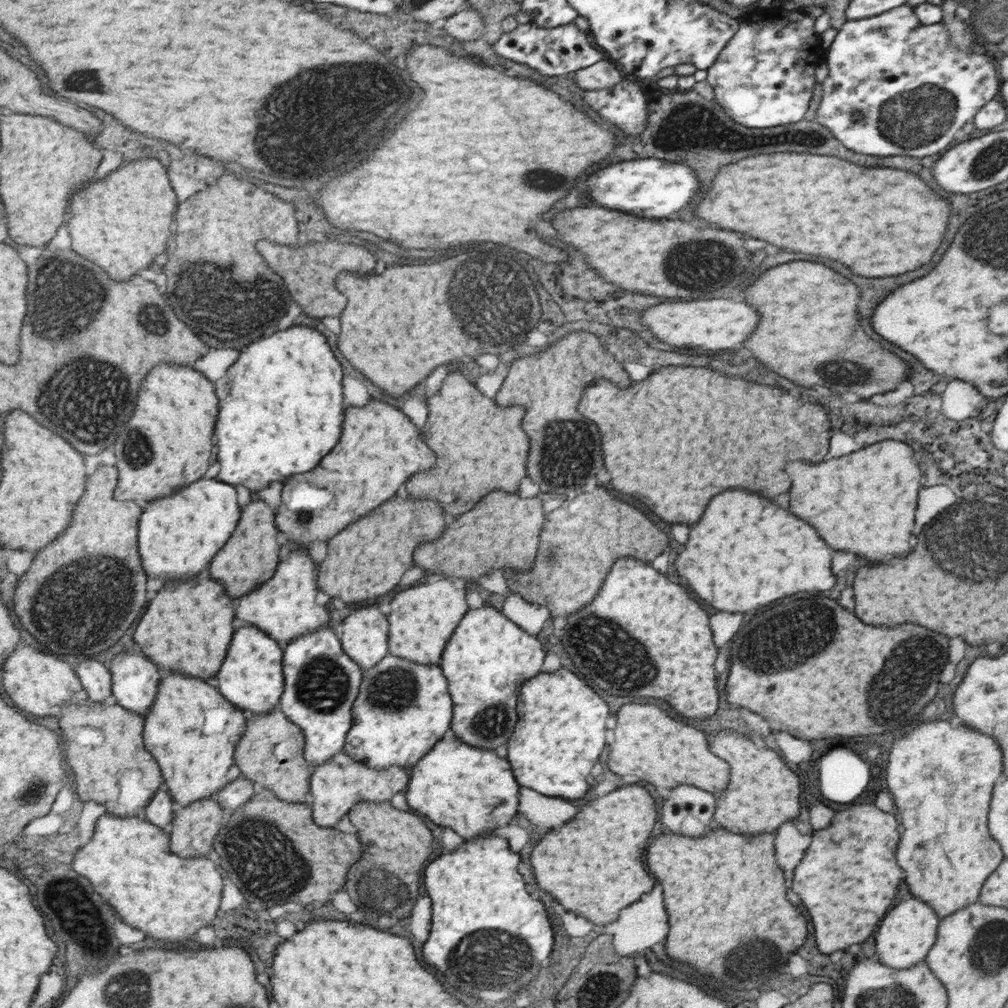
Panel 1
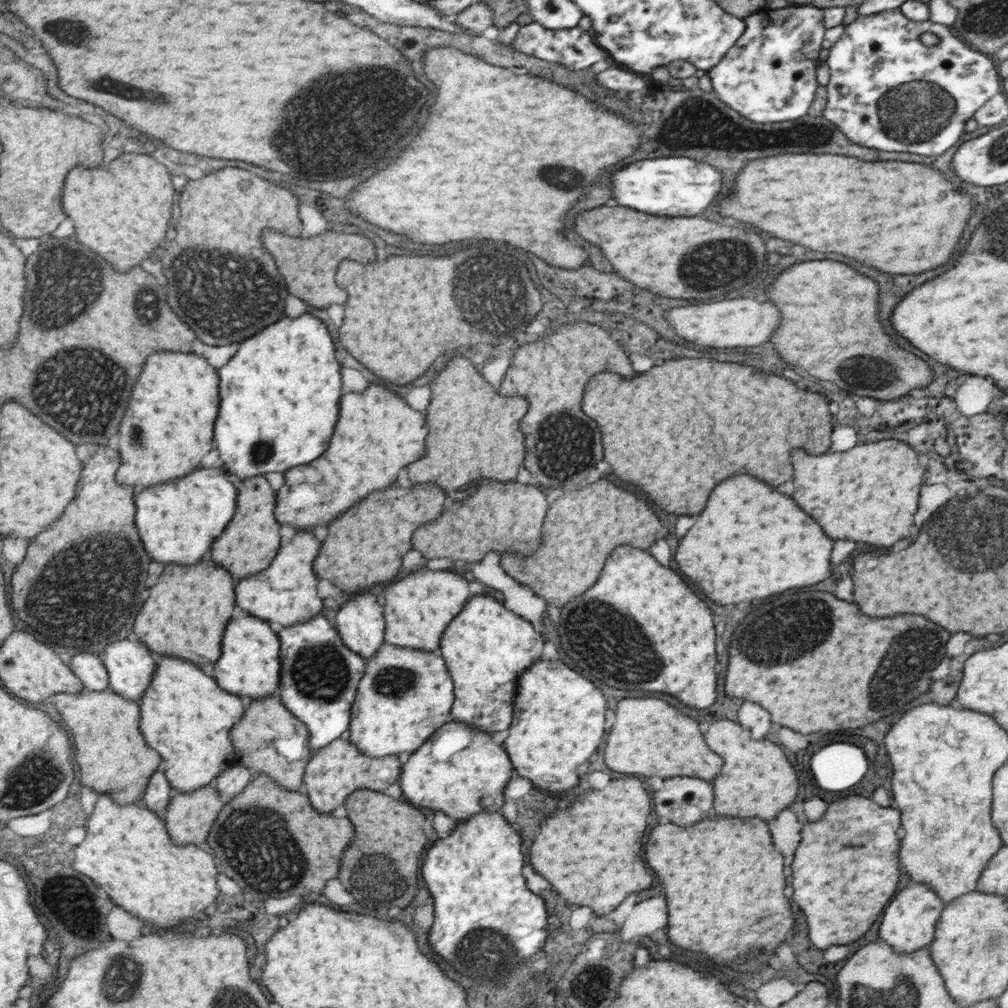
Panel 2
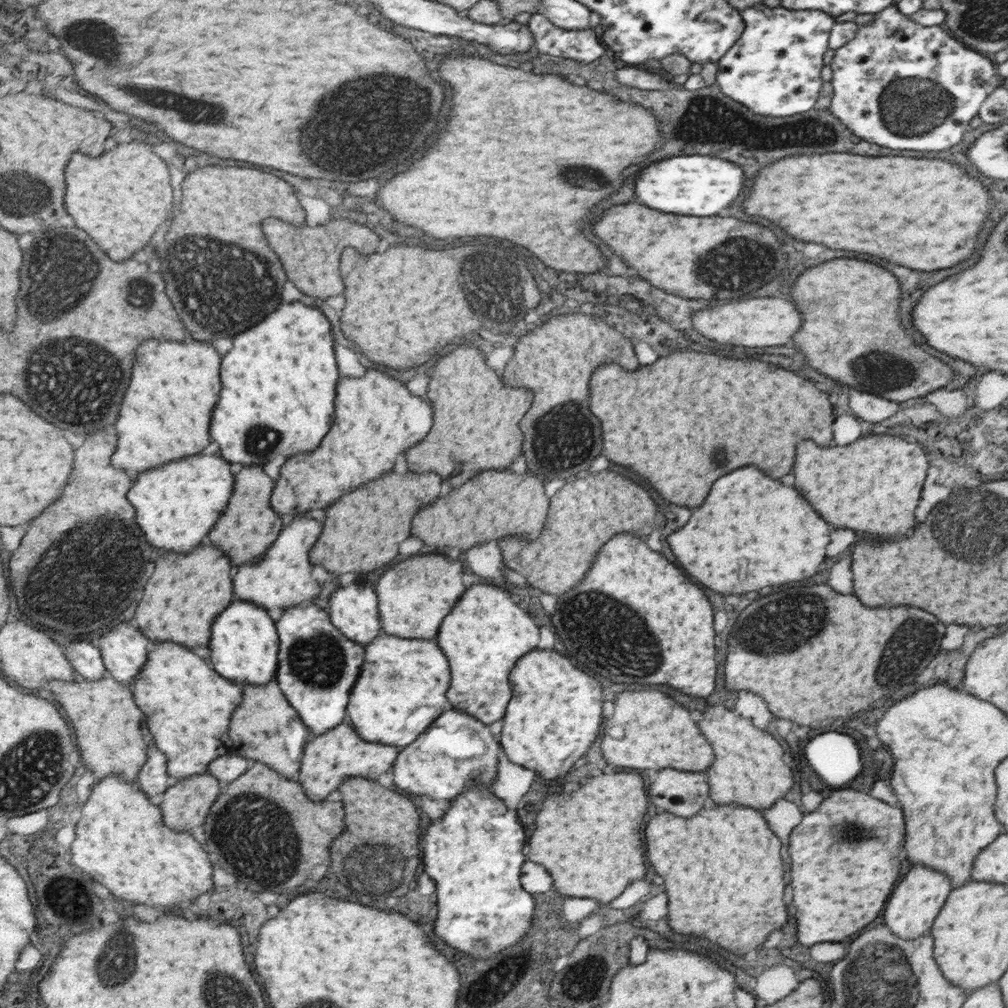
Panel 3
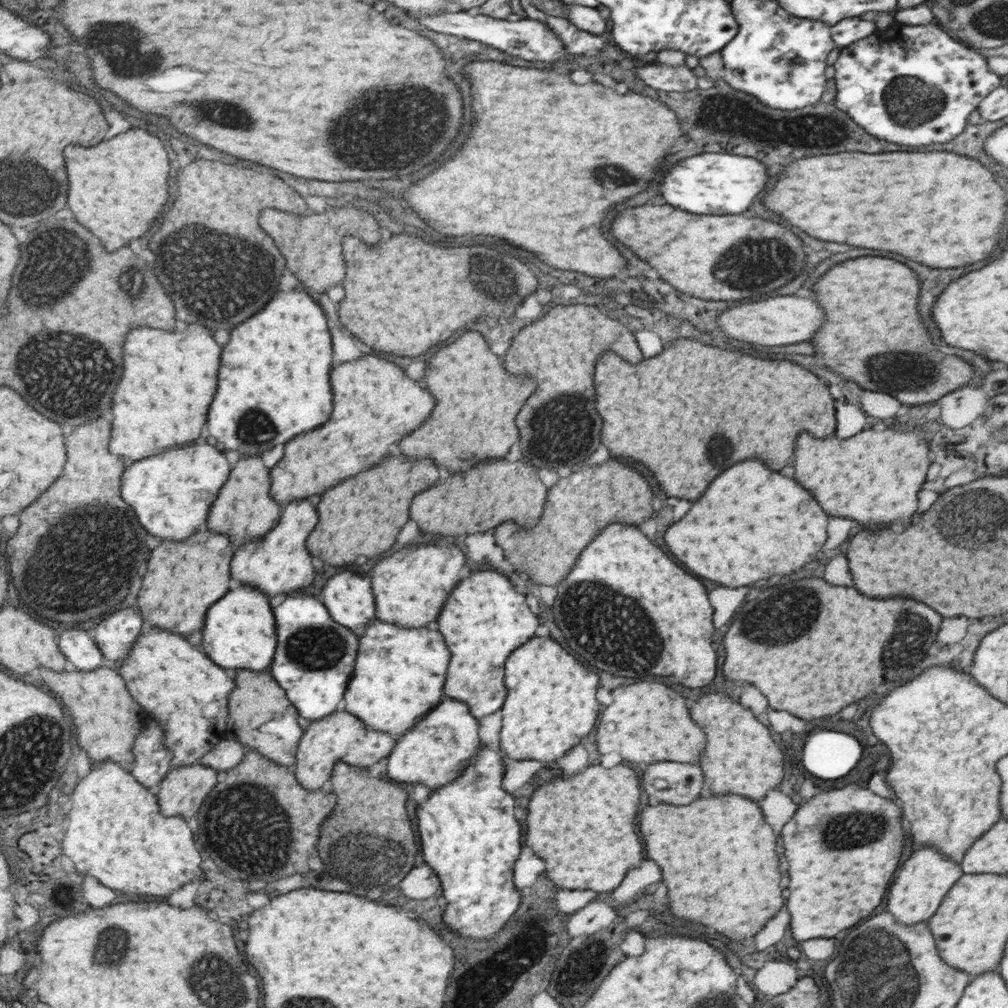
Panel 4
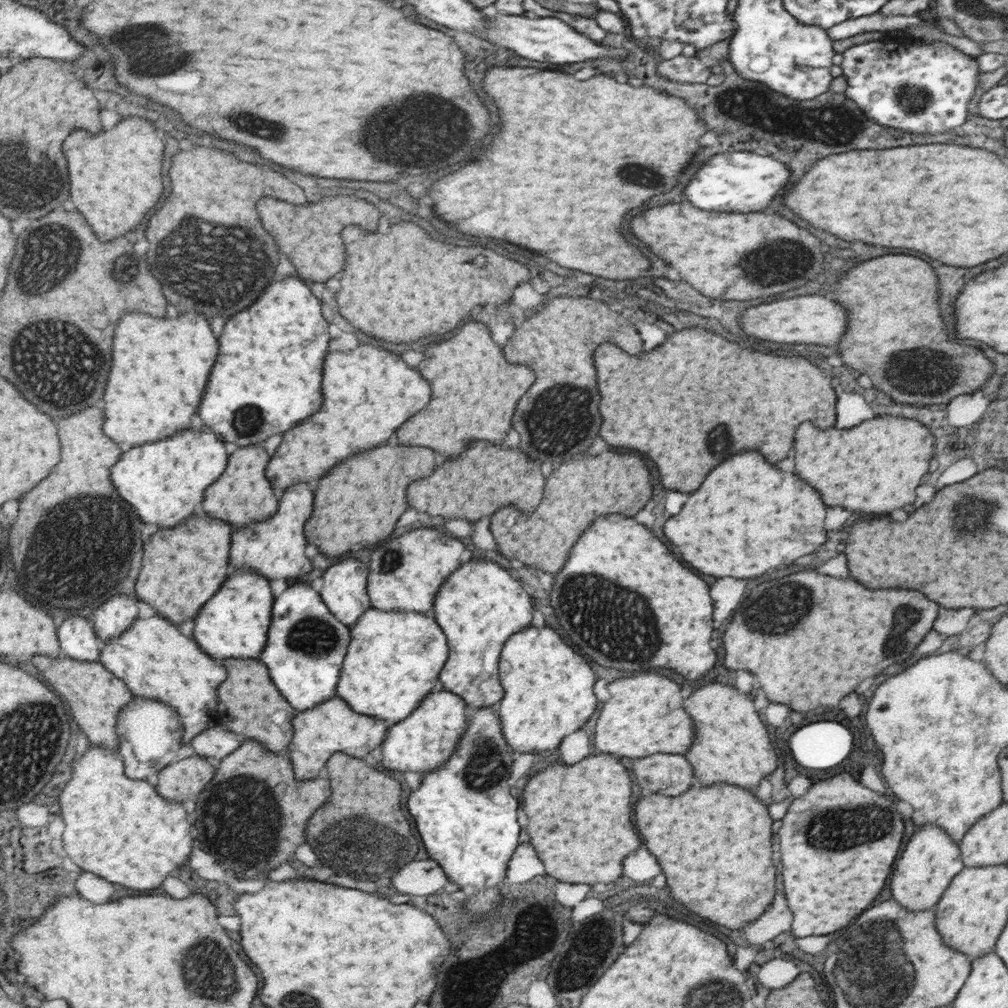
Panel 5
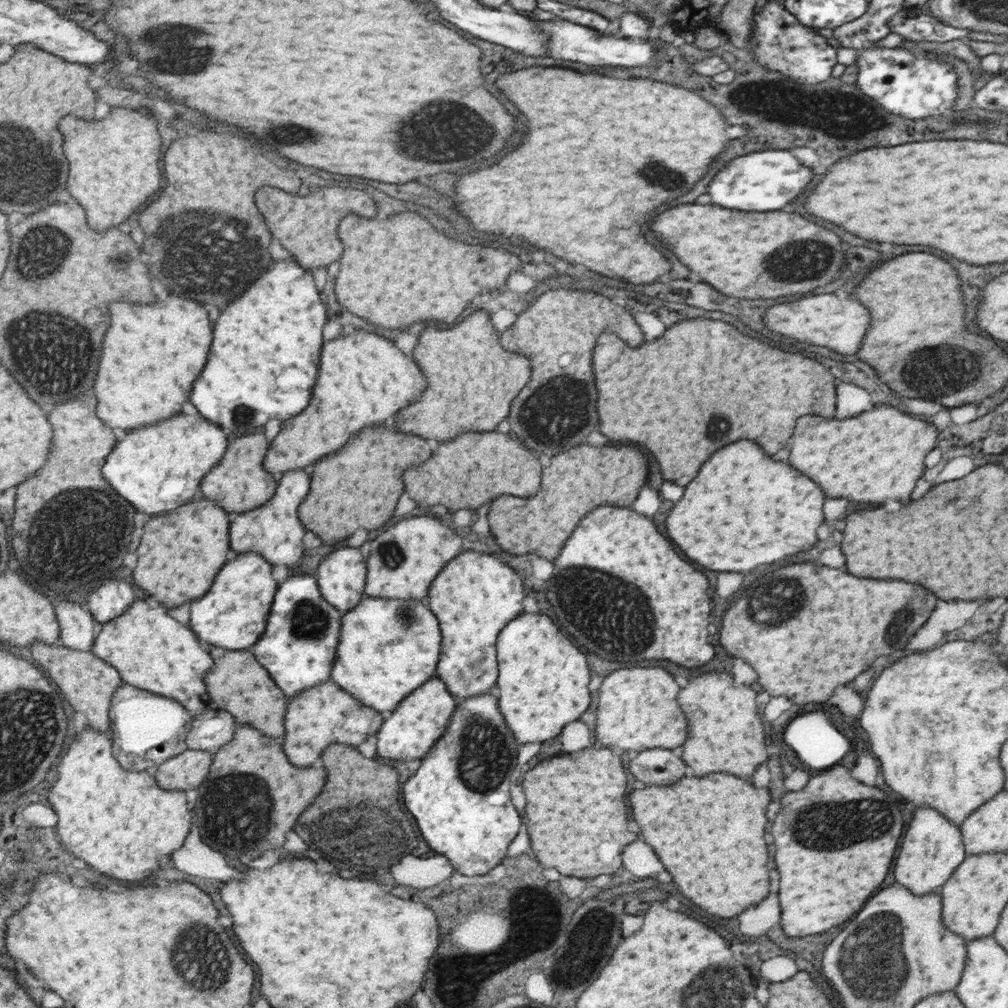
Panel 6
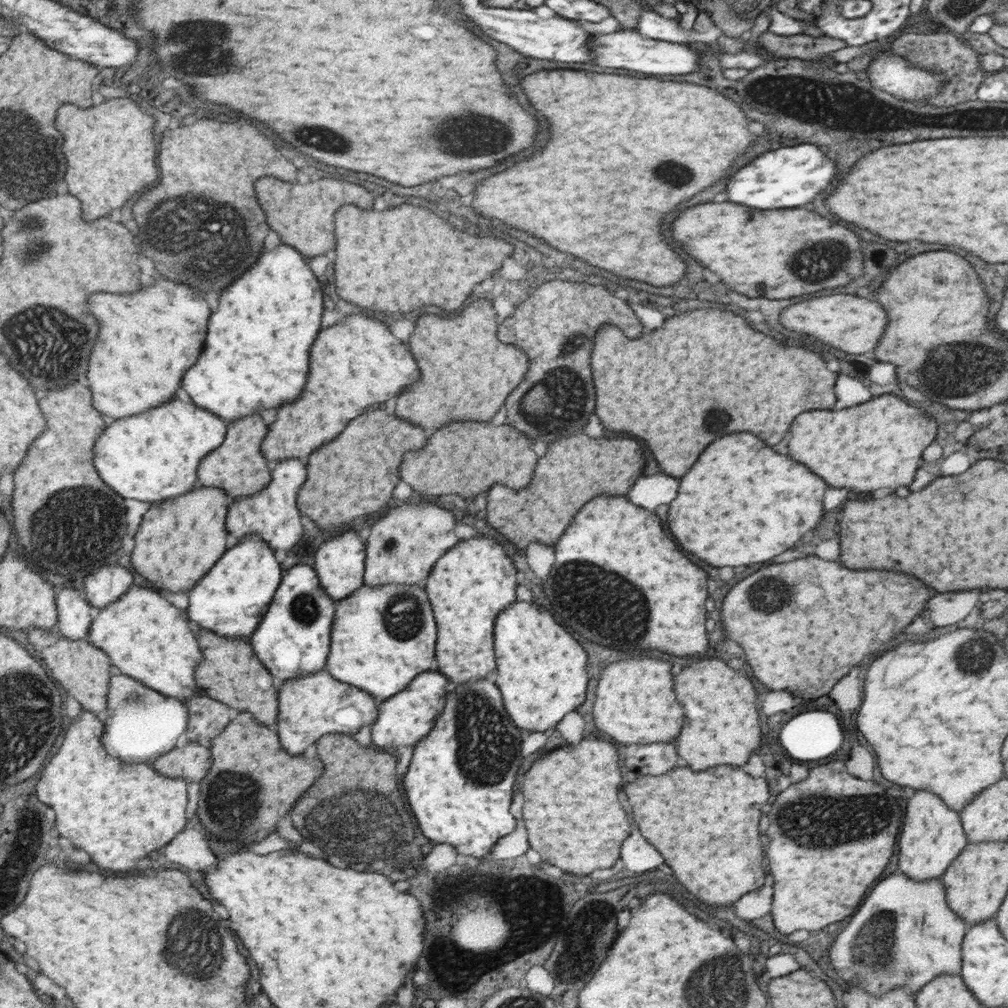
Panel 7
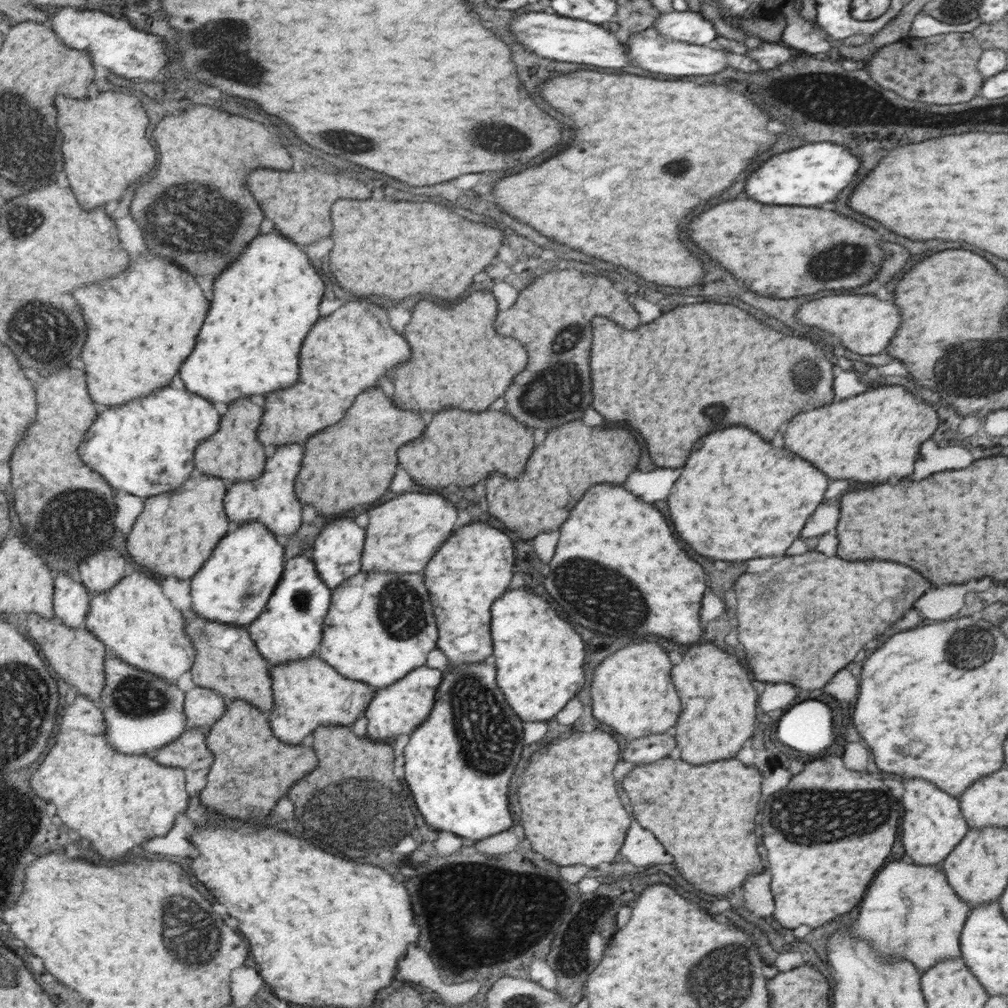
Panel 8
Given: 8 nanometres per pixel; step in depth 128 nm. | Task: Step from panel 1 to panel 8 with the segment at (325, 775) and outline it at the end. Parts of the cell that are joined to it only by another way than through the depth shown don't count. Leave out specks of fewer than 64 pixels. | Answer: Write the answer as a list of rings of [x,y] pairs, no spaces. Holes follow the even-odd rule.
[[[320,656],[274,665],[271,675],[274,679],[275,696],[278,700],[277,706],[272,710],[271,724],[276,735],[282,741],[290,742],[290,744],[302,744],[310,734],[314,735],[322,726],[331,724],[351,726],[354,722],[358,722],[358,717],[365,714],[376,694],[372,686],[364,681],[352,680],[344,676],[329,661]]]

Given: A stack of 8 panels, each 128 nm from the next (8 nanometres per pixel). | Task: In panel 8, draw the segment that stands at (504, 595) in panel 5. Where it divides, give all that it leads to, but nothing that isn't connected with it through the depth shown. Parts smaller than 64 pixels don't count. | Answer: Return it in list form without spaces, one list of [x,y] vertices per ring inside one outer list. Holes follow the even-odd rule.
[[[488,524],[464,526],[450,536],[424,572],[430,596],[434,596],[434,608],[438,608],[438,628],[442,628],[442,644],[438,648],[448,659],[447,668],[484,662],[492,654],[490,608],[512,582],[514,548],[510,540]]]

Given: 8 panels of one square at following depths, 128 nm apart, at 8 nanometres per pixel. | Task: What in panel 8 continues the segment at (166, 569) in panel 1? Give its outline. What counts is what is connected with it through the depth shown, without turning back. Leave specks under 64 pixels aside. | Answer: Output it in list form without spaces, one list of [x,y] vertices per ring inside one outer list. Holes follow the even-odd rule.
[[[167,386],[150,396],[139,398],[130,404],[108,407],[99,415],[89,430],[81,446],[81,456],[97,473],[102,473],[116,490],[129,492],[134,496],[158,496],[177,491],[184,486],[196,470],[198,447],[221,430],[224,409],[212,400],[192,392],[188,386],[184,390]]]

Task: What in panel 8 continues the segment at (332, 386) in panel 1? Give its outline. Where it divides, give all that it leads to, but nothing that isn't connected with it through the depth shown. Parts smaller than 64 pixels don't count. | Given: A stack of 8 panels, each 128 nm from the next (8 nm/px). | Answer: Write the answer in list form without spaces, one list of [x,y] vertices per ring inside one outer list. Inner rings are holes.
[[[278,232],[276,234],[264,234],[258,240],[254,240],[254,244],[248,248],[248,252],[238,262],[234,262],[224,272],[224,276],[220,276],[220,280],[216,284],[216,298],[214,298],[214,308],[210,312],[210,320],[206,322],[206,328],[202,330],[202,336],[200,336],[200,342],[198,342],[198,348],[196,348],[194,356],[189,358],[187,360],[188,364],[182,367],[181,378],[192,392],[196,392],[200,396],[212,400],[217,406],[226,409],[226,406],[238,402],[240,398],[250,398],[250,396],[258,396],[258,394],[270,394],[270,392],[276,392],[276,390],[282,390],[282,388],[292,388],[292,386],[296,386],[300,382],[300,356],[302,356],[304,340],[308,338],[308,334],[318,324],[320,314],[322,314],[320,304],[322,304],[322,300],[326,296],[326,282],[318,274],[318,270],[314,268],[314,264],[310,262],[310,258],[308,258],[308,254],[304,250],[305,247],[292,242],[290,238],[286,238],[286,236],[278,234]]]

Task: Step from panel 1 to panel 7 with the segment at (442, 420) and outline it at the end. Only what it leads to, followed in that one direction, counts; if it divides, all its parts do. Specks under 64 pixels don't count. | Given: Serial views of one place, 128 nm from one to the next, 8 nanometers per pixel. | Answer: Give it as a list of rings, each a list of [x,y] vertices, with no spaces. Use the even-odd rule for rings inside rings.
[[[474,300],[456,318],[422,316],[410,338],[410,348],[422,364],[422,380],[396,398],[398,416],[430,430],[458,420],[492,420],[528,372],[526,354],[496,338],[499,323],[488,300]]]

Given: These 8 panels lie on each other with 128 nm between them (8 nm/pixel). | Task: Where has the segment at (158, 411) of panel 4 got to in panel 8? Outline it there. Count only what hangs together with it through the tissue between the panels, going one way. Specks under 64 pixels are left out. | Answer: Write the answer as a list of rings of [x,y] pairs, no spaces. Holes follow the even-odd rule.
[[[152,253],[152,260],[146,257],[132,259],[129,268],[126,274],[118,278],[108,278],[106,284],[94,284],[76,292],[90,326],[90,340],[84,350],[84,360],[88,364],[91,395],[95,402],[107,408],[130,404],[170,386],[190,354],[194,354],[198,336],[212,308],[210,298],[206,298],[202,286],[196,284],[196,276],[164,260],[162,256]]]

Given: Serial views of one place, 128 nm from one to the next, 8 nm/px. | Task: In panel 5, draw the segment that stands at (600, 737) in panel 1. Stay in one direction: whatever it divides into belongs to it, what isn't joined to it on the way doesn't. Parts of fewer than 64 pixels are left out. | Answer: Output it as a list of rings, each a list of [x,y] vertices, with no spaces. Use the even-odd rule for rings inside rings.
[[[532,626],[518,632],[518,636],[512,636],[510,644],[506,644],[506,652],[502,652],[502,684],[506,684],[506,700],[502,700],[500,722],[508,746],[516,752],[542,752],[558,748],[568,734],[580,730],[594,714],[594,708],[598,706],[594,682],[596,676],[588,662],[584,662],[582,656],[564,644],[552,628]]]

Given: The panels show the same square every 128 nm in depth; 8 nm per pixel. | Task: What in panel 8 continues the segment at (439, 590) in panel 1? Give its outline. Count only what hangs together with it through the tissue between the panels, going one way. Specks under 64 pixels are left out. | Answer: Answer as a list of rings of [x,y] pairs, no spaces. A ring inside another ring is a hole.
[[[404,494],[372,508],[368,512],[368,522],[362,570],[416,574],[424,570],[438,548],[450,538],[456,522],[456,508],[450,508],[448,500],[438,494]]]

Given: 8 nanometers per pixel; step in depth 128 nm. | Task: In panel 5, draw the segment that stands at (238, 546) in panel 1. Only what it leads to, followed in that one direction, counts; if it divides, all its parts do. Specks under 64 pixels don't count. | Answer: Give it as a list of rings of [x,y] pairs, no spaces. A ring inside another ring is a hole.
[[[262,446],[240,448],[230,458],[228,470],[207,492],[204,501],[206,512],[226,522],[232,520],[234,524],[240,524],[240,528],[272,519],[281,507],[281,499],[277,495],[277,490],[274,489],[274,482],[266,472],[272,460],[268,450],[264,450]]]

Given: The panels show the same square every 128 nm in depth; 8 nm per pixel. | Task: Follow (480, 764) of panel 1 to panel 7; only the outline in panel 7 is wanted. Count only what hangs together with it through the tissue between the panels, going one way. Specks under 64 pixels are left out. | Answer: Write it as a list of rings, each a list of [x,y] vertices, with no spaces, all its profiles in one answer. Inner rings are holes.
[[[428,670],[413,679],[413,682],[398,695],[379,702],[380,714],[372,727],[372,740],[375,748],[392,746],[414,746],[429,735],[436,724],[436,719],[445,710],[447,703],[445,673]]]

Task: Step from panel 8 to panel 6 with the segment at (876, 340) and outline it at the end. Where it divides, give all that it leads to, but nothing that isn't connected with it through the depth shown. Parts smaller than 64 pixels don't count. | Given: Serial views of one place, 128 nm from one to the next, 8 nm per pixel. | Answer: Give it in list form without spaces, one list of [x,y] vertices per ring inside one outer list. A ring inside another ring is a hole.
[[[820,294],[768,308],[764,324],[768,330],[780,336],[788,336],[798,342],[810,342],[816,346],[828,346],[840,354],[854,354],[858,352],[860,342],[870,326],[870,316],[868,310],[856,300],[836,298],[832,294]]]

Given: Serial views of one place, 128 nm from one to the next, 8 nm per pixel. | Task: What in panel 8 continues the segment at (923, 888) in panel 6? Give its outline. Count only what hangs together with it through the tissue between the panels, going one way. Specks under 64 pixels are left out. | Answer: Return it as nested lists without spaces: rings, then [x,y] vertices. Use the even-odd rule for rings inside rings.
[[[904,780],[904,790],[902,804],[906,804],[906,820],[902,820],[902,846],[906,850],[905,859],[916,861],[917,864],[940,866],[970,829],[960,807],[960,800],[944,789],[938,790],[936,784],[928,780]]]

